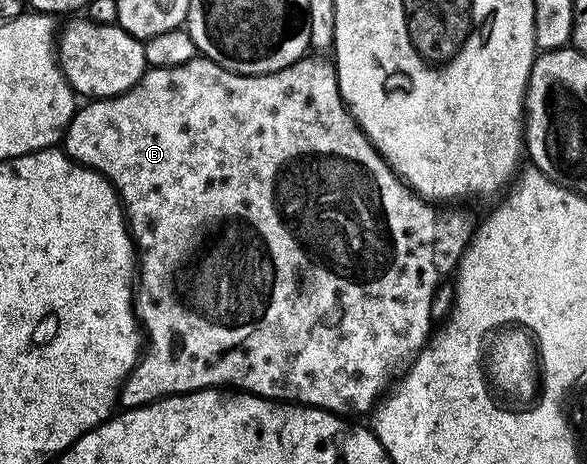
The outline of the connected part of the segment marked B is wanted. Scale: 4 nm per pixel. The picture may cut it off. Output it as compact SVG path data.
M195 56L188 60L188 64L176 64L168 68L152 66L143 74L141 80L131 90L125 90L123 94L117 94L115 98L96 98L78 108L70 123L64 131L64 149L73 162L79 162L81 166L92 168L100 172L114 186L118 193L118 199L122 202L122 208L126 215L130 236L136 247L136 313L139 323L144 331L144 349L137 366L122 383L118 392L117 405L122 410L135 410L141 406L147 406L161 398L167 398L170 394L190 394L194 390L208 390L211 388L233 388L238 392L259 394L262 398L272 398L284 402L292 402L304 406L314 406L318 410L329 410L330 413L339 416L351 416L350 414L366 414L377 407L380 399L387 393L388 387L405 371L406 367L417 358L422 347L426 345L432 334L432 300L436 295L437 286L447 281L457 271L458 261L464 256L471 238L476 229L475 219L470 219L458 208L447 208L442 204L435 204L415 194L386 163L386 159L368 140L365 132L358 127L358 121L350 115L349 108L344 104L338 87L338 73L334 70L334 63L329 57L313 58L307 56L288 64L288 68L280 68L276 72L267 74L237 74L224 69L210 58Z

